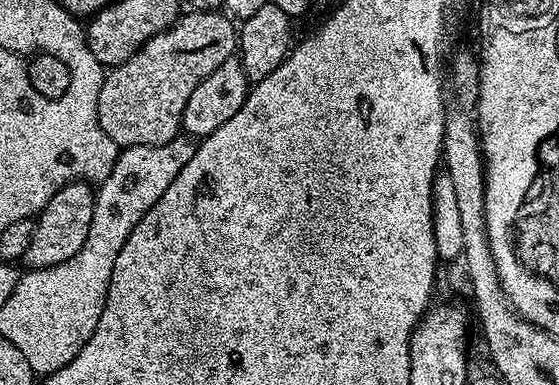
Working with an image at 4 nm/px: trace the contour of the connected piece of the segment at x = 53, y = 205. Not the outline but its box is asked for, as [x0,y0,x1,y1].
[22,183,95,269]

